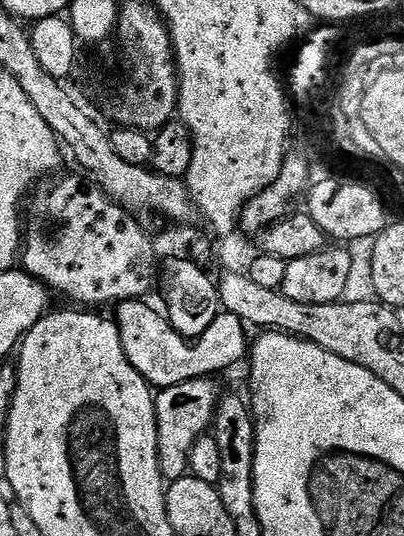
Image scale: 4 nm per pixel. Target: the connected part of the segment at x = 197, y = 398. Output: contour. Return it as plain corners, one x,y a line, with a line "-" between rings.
212,377
187,380
183,384
175,384
171,388
160,391
156,395
157,404
157,439
159,440
159,468
161,477
166,483
178,482
180,478
189,474
189,457
191,448
195,448
195,440
199,440
212,427
213,419
217,417
217,403
221,401
222,391
217,391
217,386

